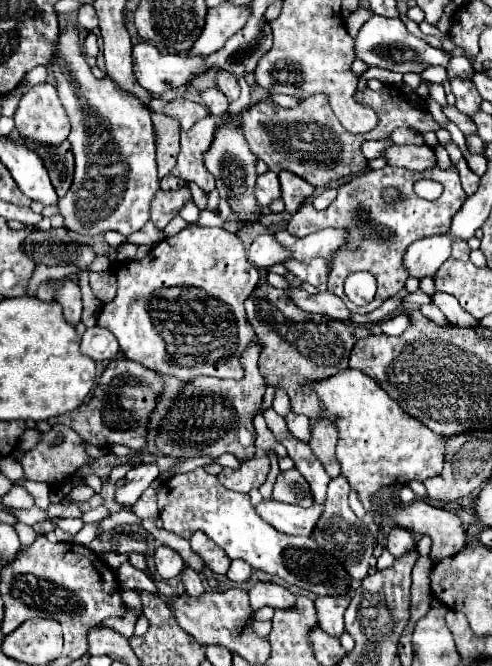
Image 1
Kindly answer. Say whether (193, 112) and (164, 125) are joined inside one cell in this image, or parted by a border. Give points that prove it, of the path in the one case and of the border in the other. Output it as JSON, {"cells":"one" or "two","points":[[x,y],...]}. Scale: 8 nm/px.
{"cells":"two","points":[[150,109],[153,109],[155,112],[167,113],[169,116],[177,119],[182,131]]}

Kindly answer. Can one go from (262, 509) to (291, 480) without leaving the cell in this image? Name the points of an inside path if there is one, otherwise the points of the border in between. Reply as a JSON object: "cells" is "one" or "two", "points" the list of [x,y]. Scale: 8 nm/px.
{"cells":"two","points":[[273,499],[277,502],[303,506],[303,508],[310,508],[314,503]]}

